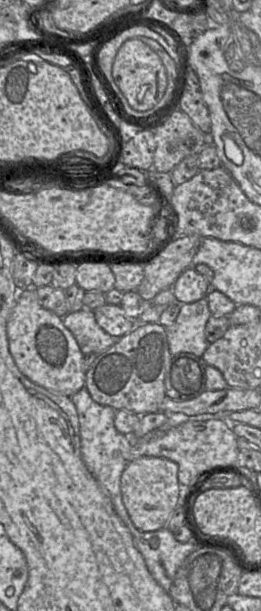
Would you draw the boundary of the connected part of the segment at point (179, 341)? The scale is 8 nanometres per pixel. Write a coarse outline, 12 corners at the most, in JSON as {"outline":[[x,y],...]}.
{"outline":[[205,297],[181,304],[165,327],[171,355],[202,357],[209,345]]}

